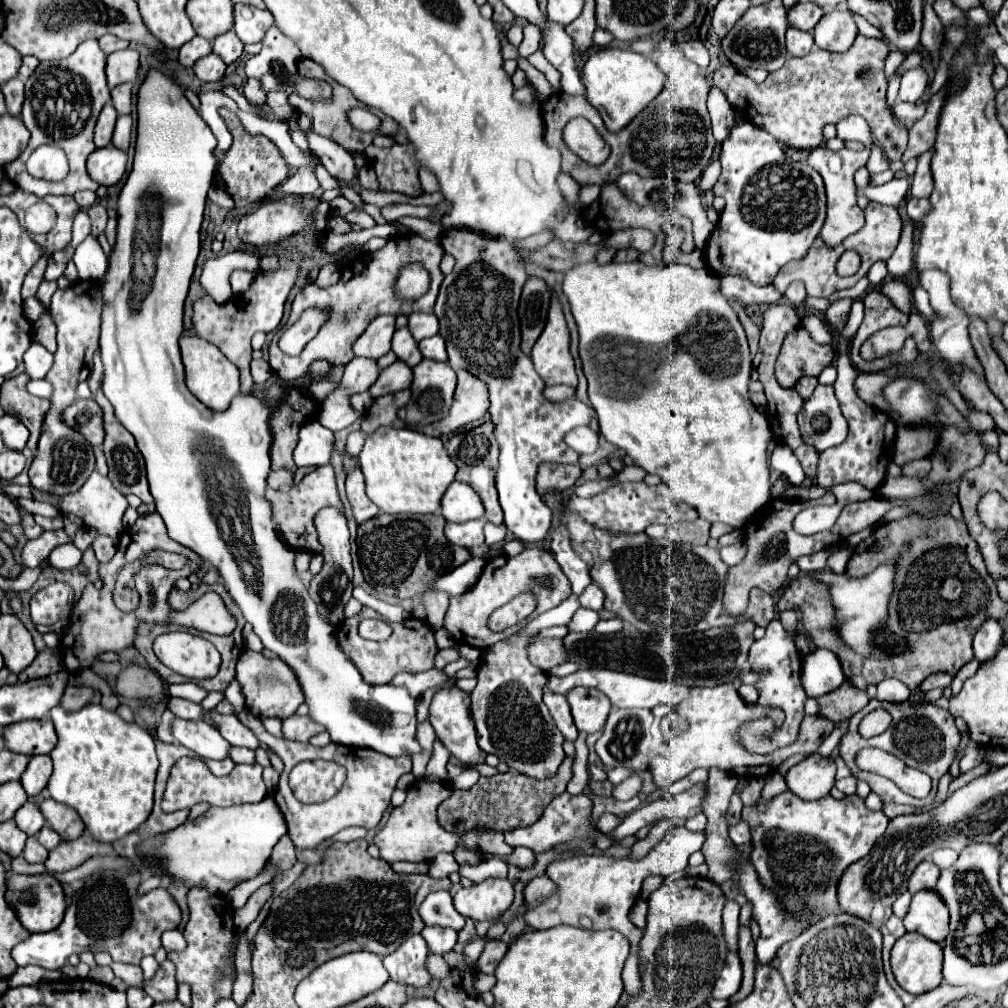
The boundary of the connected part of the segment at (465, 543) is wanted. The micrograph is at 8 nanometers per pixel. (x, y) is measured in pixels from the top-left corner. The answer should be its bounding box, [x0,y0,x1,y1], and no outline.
[444,518,484,550]

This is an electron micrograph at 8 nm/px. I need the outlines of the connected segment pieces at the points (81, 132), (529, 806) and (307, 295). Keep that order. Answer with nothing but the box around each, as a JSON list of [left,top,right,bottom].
[[4,40,110,198],[438,758,574,834],[270,234,444,382]]

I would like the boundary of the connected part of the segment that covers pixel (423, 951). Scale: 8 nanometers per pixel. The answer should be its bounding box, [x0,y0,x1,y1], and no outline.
[384,934,432,988]

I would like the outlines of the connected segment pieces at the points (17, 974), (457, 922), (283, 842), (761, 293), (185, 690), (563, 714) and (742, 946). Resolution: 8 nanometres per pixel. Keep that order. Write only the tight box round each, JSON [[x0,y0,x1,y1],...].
[[6,966,62,986],[418,890,464,930],[270,834,296,870],[720,276,782,306],[170,682,206,702],[544,690,578,742],[730,926,756,1002]]

